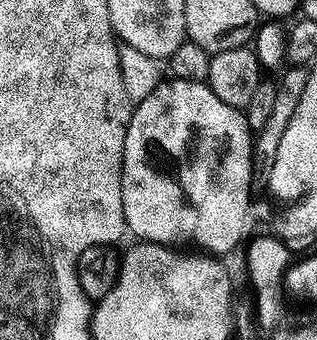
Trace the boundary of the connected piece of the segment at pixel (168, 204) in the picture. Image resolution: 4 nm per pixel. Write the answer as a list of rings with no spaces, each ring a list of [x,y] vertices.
[[[164,79],[131,110],[121,179],[121,203],[127,229],[135,232],[139,236],[136,238],[143,243],[198,247],[211,255],[231,253],[239,244],[242,246],[247,233],[247,212],[253,200],[252,140],[253,130],[246,112],[229,107],[229,103],[221,103],[206,83]]]

